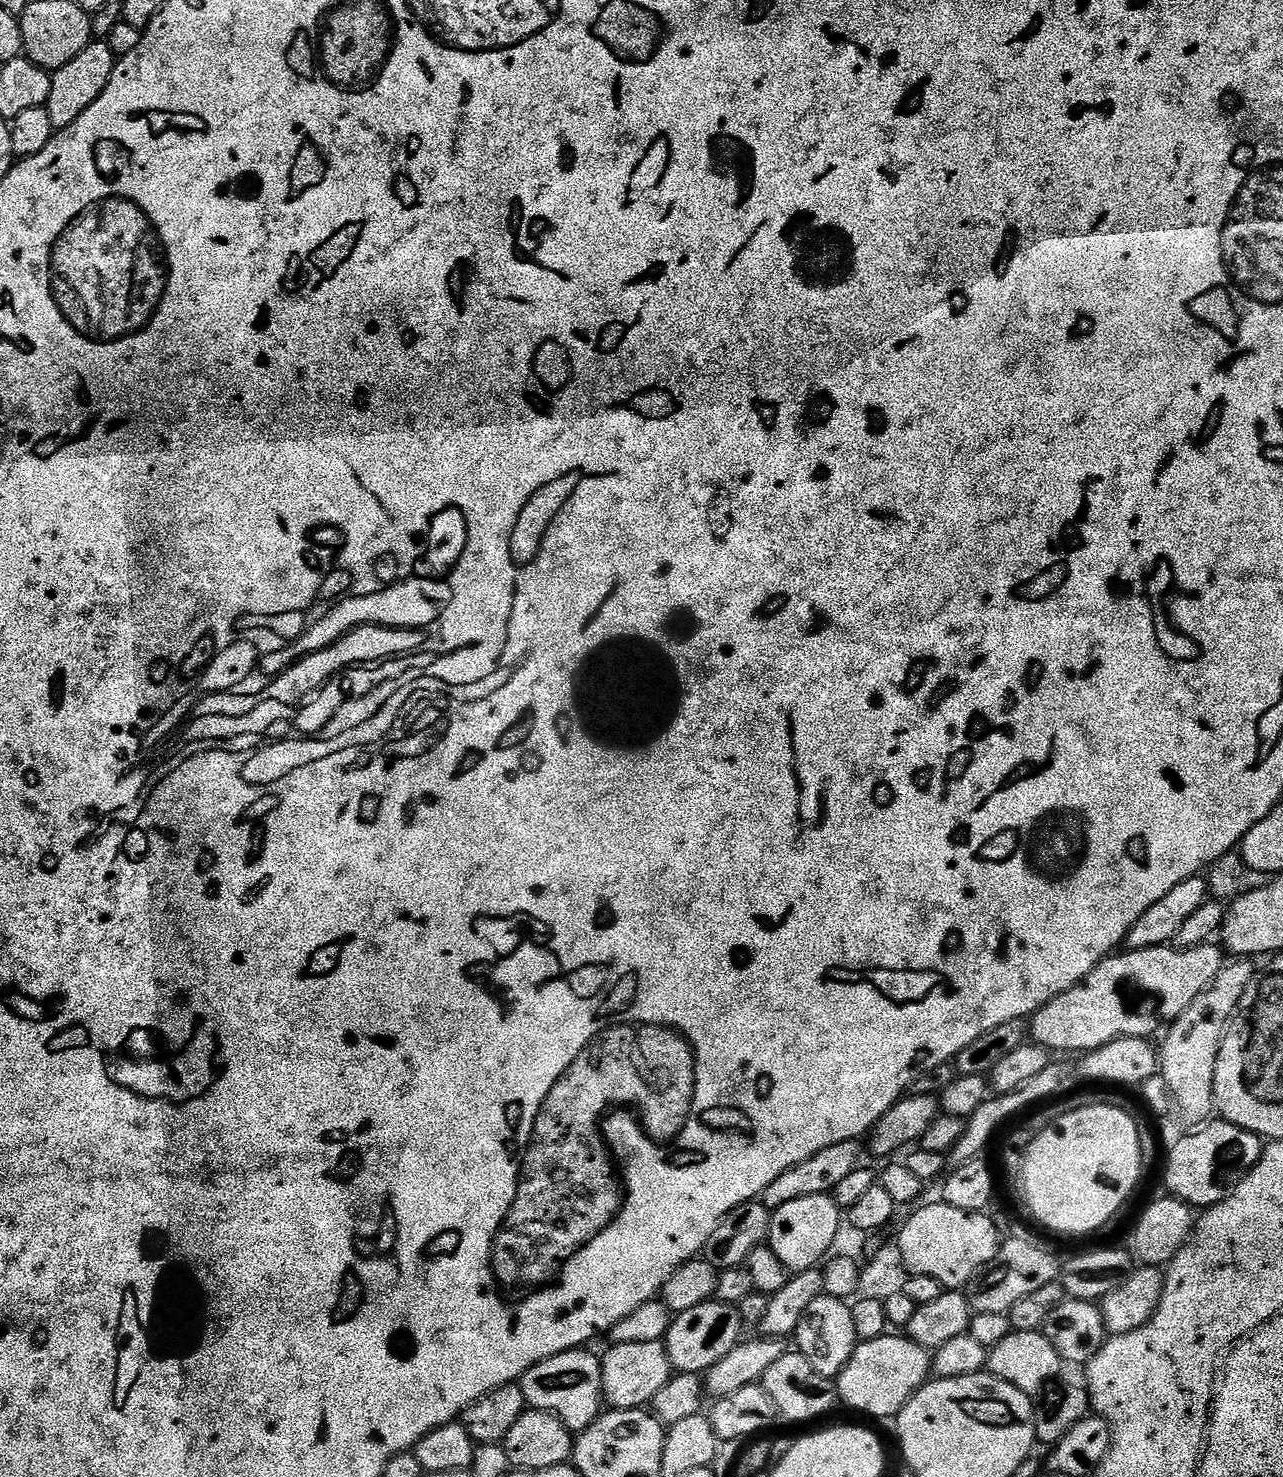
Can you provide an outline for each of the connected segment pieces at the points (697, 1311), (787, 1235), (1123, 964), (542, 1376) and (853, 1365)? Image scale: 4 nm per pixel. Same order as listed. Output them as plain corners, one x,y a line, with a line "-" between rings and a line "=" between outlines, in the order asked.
713,1298
702,1306
694,1306
694,1310
677,1312
674,1323
666,1337
668,1357
677,1373
708,1373
715,1364
722,1362
730,1350
734,1350
742,1342
746,1325
740,1316
740,1309
735,1304
721,1304
=
831,1195
797,1198
772,1212
766,1243
778,1258
782,1258
789,1273
805,1272
817,1267
821,1263
819,1260
823,1261
833,1251
832,1243
840,1232
840,1220
842,1224
842,1210
=
1212,942
1186,949
1165,946
1137,952
1124,950
1109,956
1097,968
1090,970
1090,974
1083,982
1058,994
1058,998
1046,1002
1030,1017
1031,1039
1047,1048
1052,1054
1056,1052
1087,1054
1114,1042
1115,1039
1127,1036
1151,1037
1151,1032
1158,1031
1160,1024
1168,1026
1178,1019
1188,1009
1190,1002
1194,1002
1194,998
1198,998
1198,994
1202,994
1202,990
1206,990
1210,982
1214,982
1214,978
1226,963
1225,953
1219,947
1216,949
1216,946
=
574,1348
570,1352
563,1352
557,1356
546,1358
535,1364
530,1370
526,1370
526,1374
521,1376
518,1381
522,1394
526,1394
529,1409
554,1414
573,1434
585,1432
599,1418
606,1404
604,1398
604,1365
599,1355
595,1356
594,1353
588,1351
584,1348
=
885,1334
857,1343
850,1362
840,1371
835,1385
839,1399
843,1403
845,1400
854,1411
895,1418
914,1393
928,1383
932,1371
933,1357
929,1349
918,1346
907,1335

